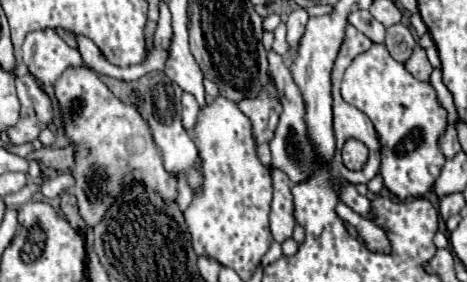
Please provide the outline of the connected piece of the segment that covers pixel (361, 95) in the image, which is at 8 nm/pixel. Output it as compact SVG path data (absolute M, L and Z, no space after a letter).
M372 44L366 52L358 54L352 64L346 68L342 78L342 98L362 110L374 124L378 138L380 138L380 152L382 152L382 166L380 174L384 178L384 186L400 200L406 198L420 198L434 186L440 168L444 166L444 156L438 146L438 138L444 134L448 126L448 114L444 114L444 106L440 106L436 92L432 90L430 82L420 82L408 74L404 64L396 62L384 44Z

